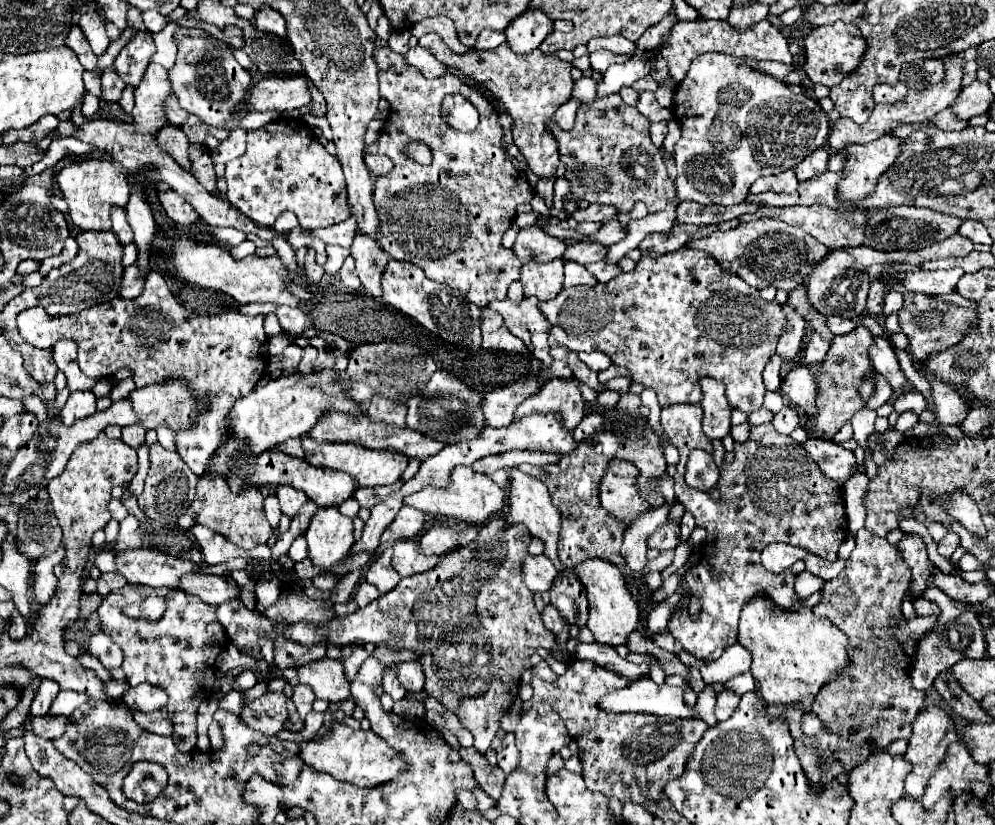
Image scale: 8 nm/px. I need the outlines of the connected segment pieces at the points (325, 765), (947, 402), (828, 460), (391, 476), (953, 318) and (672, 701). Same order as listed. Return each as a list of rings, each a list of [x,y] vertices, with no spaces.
[[[334,722],[332,730],[326,732],[320,742],[302,742],[300,748],[300,758],[304,764],[358,788],[376,788],[394,780],[402,770],[406,770],[406,758],[398,750],[390,748],[380,736],[376,736],[372,730],[352,730],[342,722]]]
[[[934,380],[932,390],[934,390],[936,416],[940,418],[942,424],[960,424],[968,416],[970,404],[956,388],[952,388],[942,380]]]
[[[810,438],[804,440],[806,452],[812,456],[812,460],[818,464],[818,468],[830,478],[836,480],[842,488],[848,478],[856,470],[856,456],[848,450],[844,450],[840,444],[834,442],[812,442]]]
[[[302,438],[302,446],[306,452],[306,462],[310,462],[312,466],[322,466],[322,468],[332,468],[332,470],[340,470],[346,472],[350,476],[356,478],[358,488],[366,488],[366,486],[384,486],[384,484],[394,484],[396,480],[400,480],[402,472],[408,466],[408,456],[402,452],[394,452],[394,450],[370,450],[364,446],[356,446],[352,442],[312,442],[310,438]]]
[[[896,286],[894,290],[902,292],[906,296],[906,302],[904,302],[902,310],[898,312],[900,328],[910,342],[912,356],[920,362],[928,360],[928,356],[934,352],[944,352],[946,348],[958,344],[964,338],[964,334],[976,324],[974,310],[966,310],[966,308],[948,304],[948,302],[930,300],[930,296],[926,296],[926,294],[906,294],[906,290],[900,290],[900,286]]]
[[[638,680],[600,698],[598,708],[612,714],[654,714],[668,718],[692,718],[694,710],[684,706],[684,688]]]

